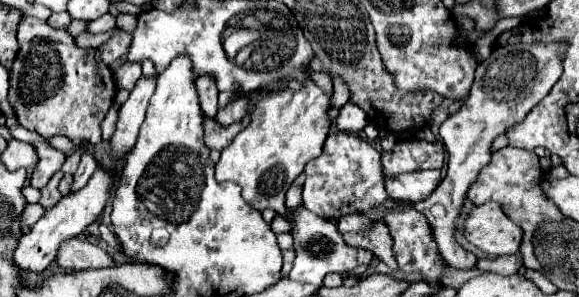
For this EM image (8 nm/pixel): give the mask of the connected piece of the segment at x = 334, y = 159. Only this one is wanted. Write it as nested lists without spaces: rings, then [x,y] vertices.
[[[338,131],[334,135],[328,135],[324,143],[324,151],[320,157],[312,159],[306,169],[306,183],[302,189],[304,207],[318,217],[340,219],[348,213],[366,213],[374,205],[388,199],[384,189],[384,177],[382,177],[382,165],[380,165],[380,153],[368,145],[362,137]]]

